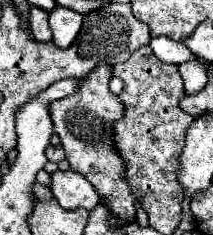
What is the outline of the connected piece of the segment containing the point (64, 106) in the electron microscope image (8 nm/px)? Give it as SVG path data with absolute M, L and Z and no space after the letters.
M98 64L94 70L80 82L78 90L58 102L52 102L50 114L54 122L54 132L60 136L62 146L66 150L66 160L72 170L86 176L100 198L106 202L110 198L110 210L114 210L120 218L136 216L136 196L124 178L124 160L114 148L114 122L124 116L124 104L116 94L110 92L108 82L112 78L112 66Z

